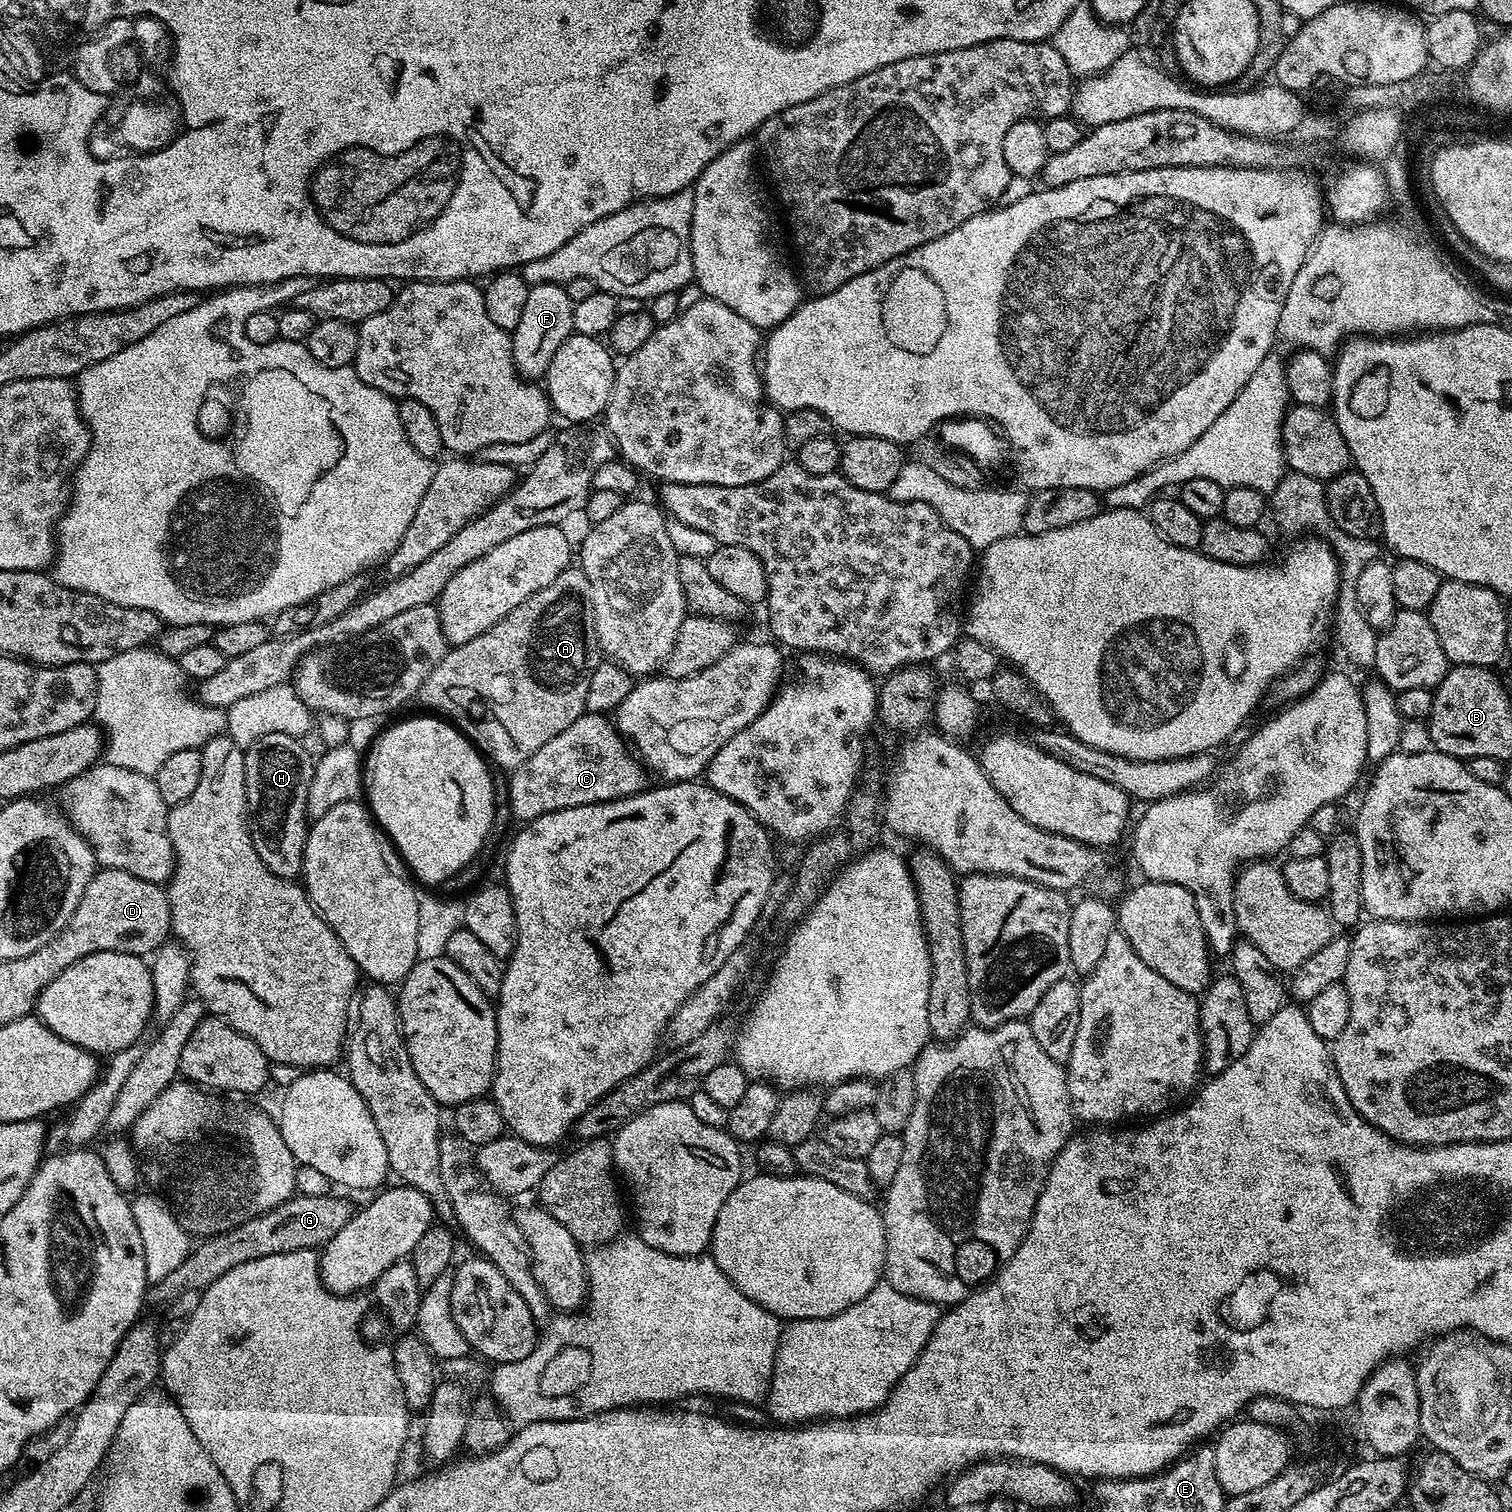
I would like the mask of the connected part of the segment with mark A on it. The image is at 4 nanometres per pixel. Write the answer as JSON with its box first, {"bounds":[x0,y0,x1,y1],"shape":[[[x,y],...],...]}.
{"bounds":[418,566,601,770],"shape":[[[570,566],[550,586],[542,586],[542,590],[530,594],[522,606],[514,606],[490,630],[478,634],[478,638],[470,638],[470,642],[449,647],[442,662],[422,682],[418,700],[428,707],[425,709],[455,724],[495,767],[511,770],[526,762],[530,754],[542,750],[550,738],[562,734],[570,722],[585,715],[591,675],[601,661],[590,582],[583,568]]]}

